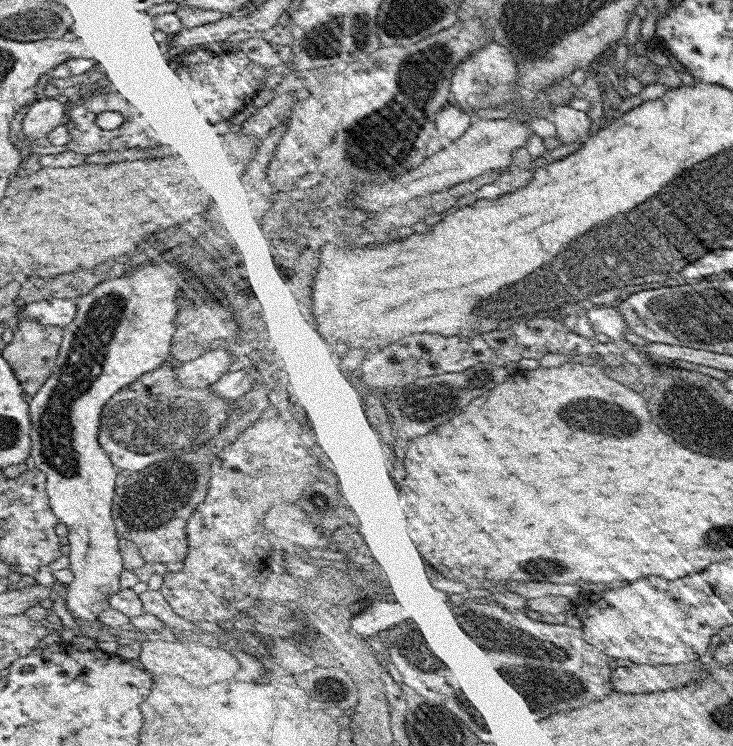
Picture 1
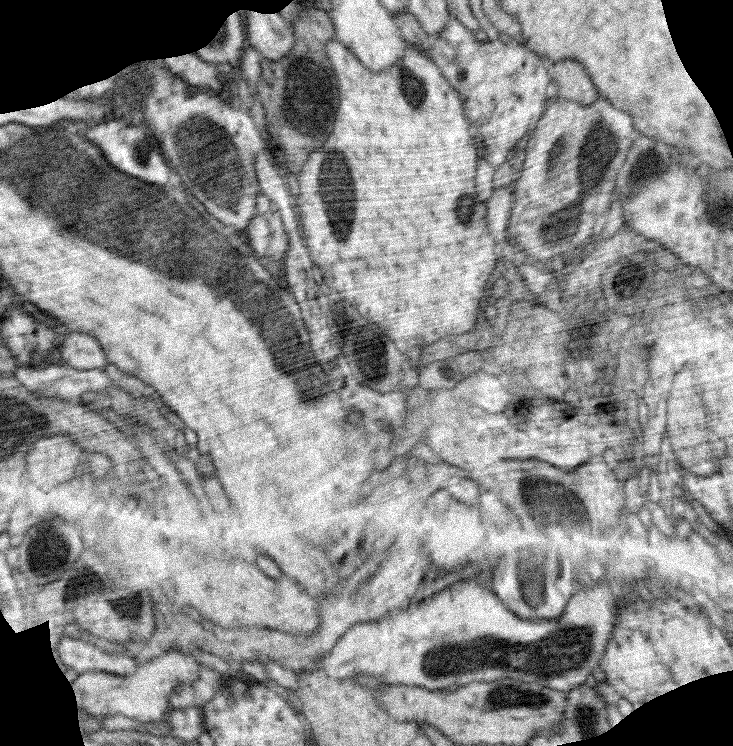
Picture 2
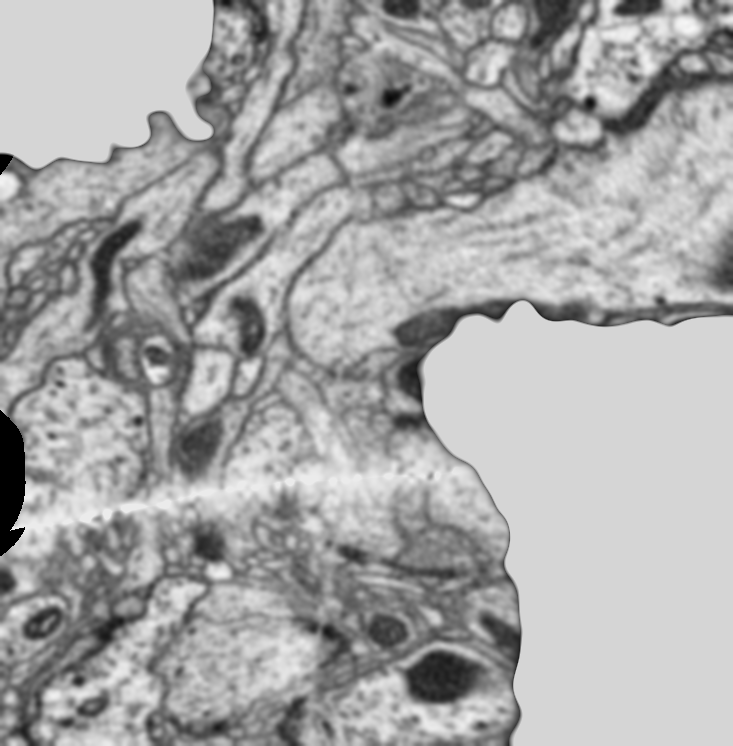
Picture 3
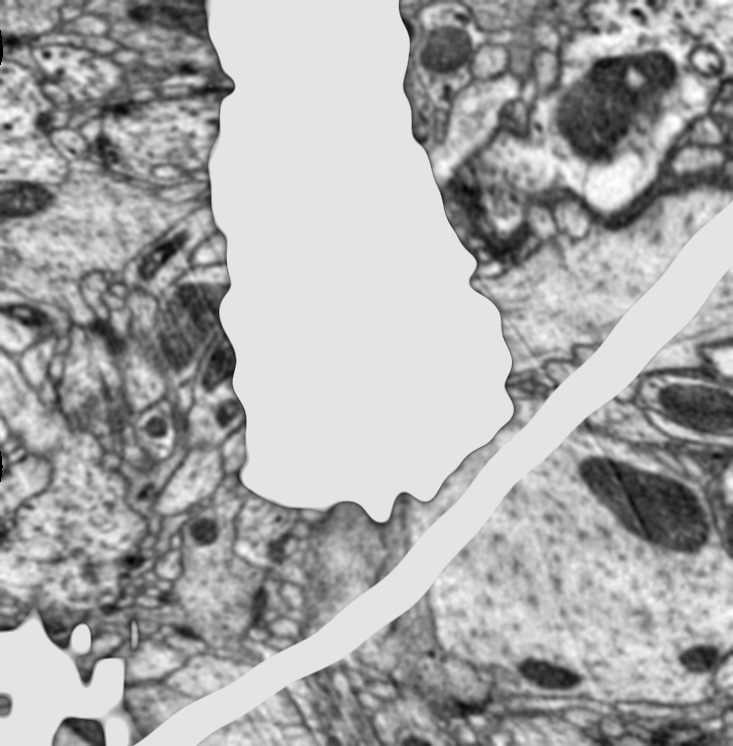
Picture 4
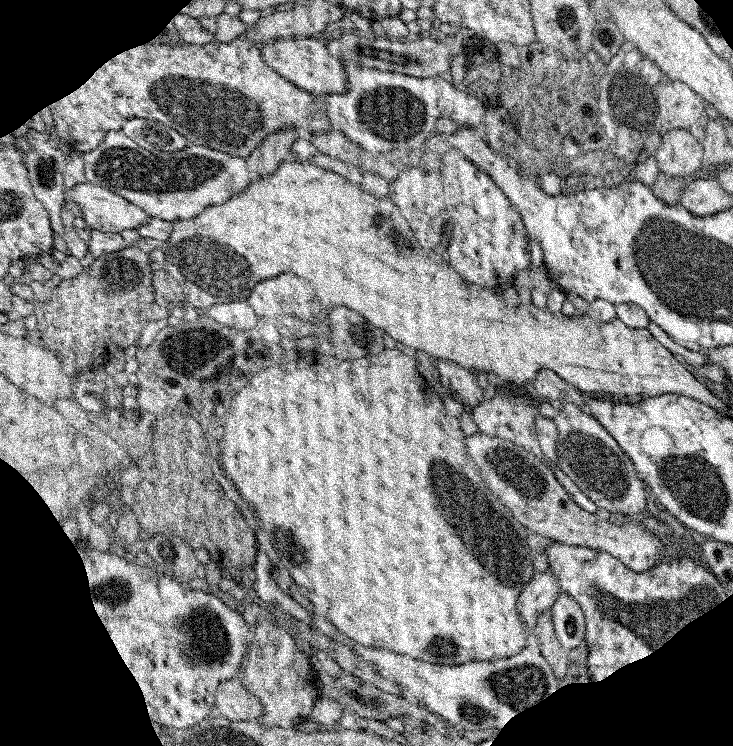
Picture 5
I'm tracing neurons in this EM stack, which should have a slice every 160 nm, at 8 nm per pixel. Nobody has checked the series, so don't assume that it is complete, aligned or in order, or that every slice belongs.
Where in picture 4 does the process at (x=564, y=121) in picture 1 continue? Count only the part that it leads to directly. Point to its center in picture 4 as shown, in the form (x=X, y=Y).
(x=575, y=220)

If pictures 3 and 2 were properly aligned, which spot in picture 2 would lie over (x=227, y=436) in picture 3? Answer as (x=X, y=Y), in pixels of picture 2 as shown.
(x=543, y=485)

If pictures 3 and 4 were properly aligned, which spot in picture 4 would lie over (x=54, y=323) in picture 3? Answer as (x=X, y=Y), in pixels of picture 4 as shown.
(x=79, y=405)

